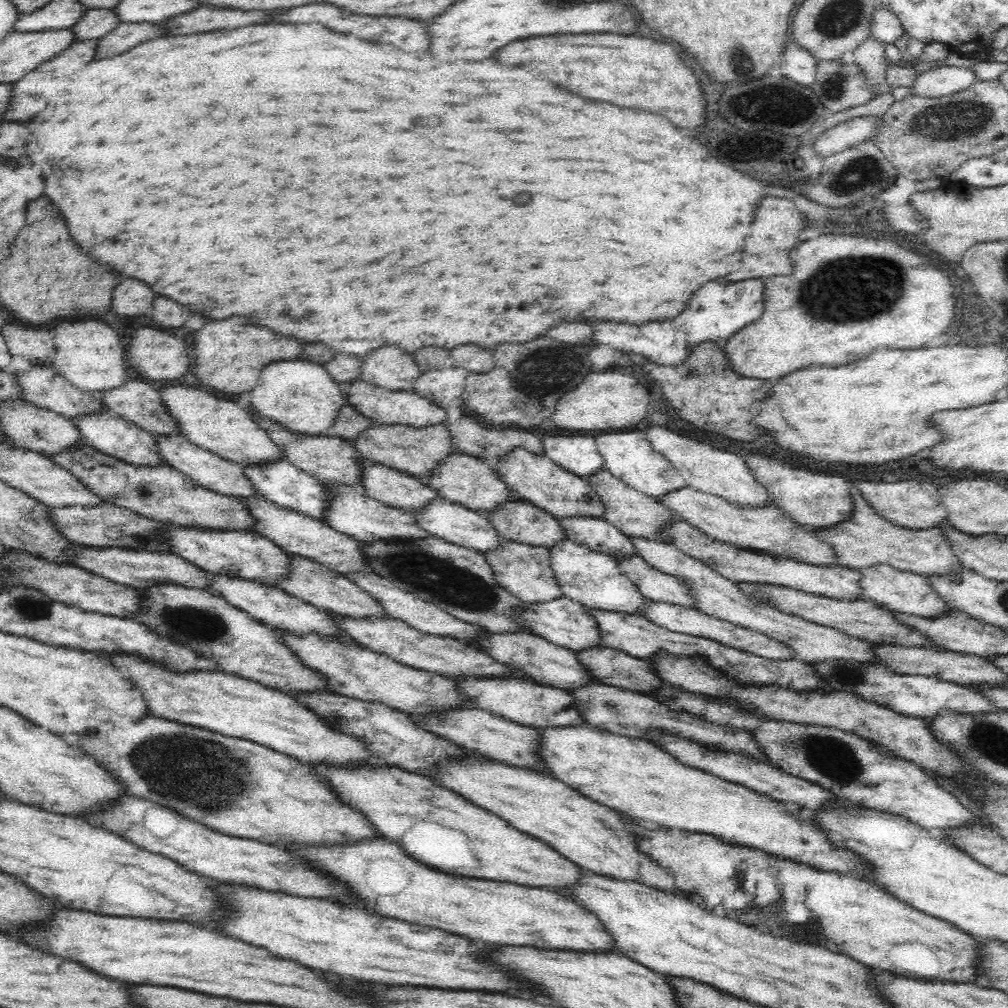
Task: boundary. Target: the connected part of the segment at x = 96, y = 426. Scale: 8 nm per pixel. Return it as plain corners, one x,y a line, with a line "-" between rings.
108,410
90,412
90,414
76,416
71,420
76,425
76,429
79,430
86,445
90,445
108,456
116,456
128,464
137,464
138,466
162,465
162,457
158,457
158,445
156,445
155,436
145,432
133,422
122,417
116,417

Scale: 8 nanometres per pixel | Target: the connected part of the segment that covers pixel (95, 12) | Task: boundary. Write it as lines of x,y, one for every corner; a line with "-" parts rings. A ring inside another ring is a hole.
88,9
70,29
78,41
101,39
118,28
120,23
115,9

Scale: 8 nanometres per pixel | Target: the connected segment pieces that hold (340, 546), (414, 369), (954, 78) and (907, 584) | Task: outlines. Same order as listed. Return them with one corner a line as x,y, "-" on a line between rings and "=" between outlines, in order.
238,496
236,499
246,505
246,511
252,515
252,521
254,521
252,532
270,539
285,553
312,559
340,575
356,571
370,572
362,553
360,553
358,541
330,529
321,519
280,508
277,504
270,503
264,498
241,498
=
382,346
364,358
360,378
380,388
402,391
413,390
415,380
422,375
423,372
416,366
412,354
402,352
398,346
=
944,65
919,73
911,88
914,95
938,98
966,90
978,80
972,69
=
874,564
868,568
860,569
858,580
862,597
881,604
887,610
894,610
912,616
940,616
942,612
950,612
948,607
936,592
930,587
925,576
910,572
901,571
889,564

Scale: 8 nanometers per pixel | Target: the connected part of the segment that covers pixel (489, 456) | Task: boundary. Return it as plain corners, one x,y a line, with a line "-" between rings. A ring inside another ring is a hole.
446,413
441,424
450,432
450,437
456,448
456,452
476,457
481,461
496,463
498,456
504,456
508,450
515,447
524,448
534,454
544,453
541,438
539,438
536,430
508,429
506,427
486,428
481,426
473,417
466,414
462,414
462,416
453,423
448,423
447,420

